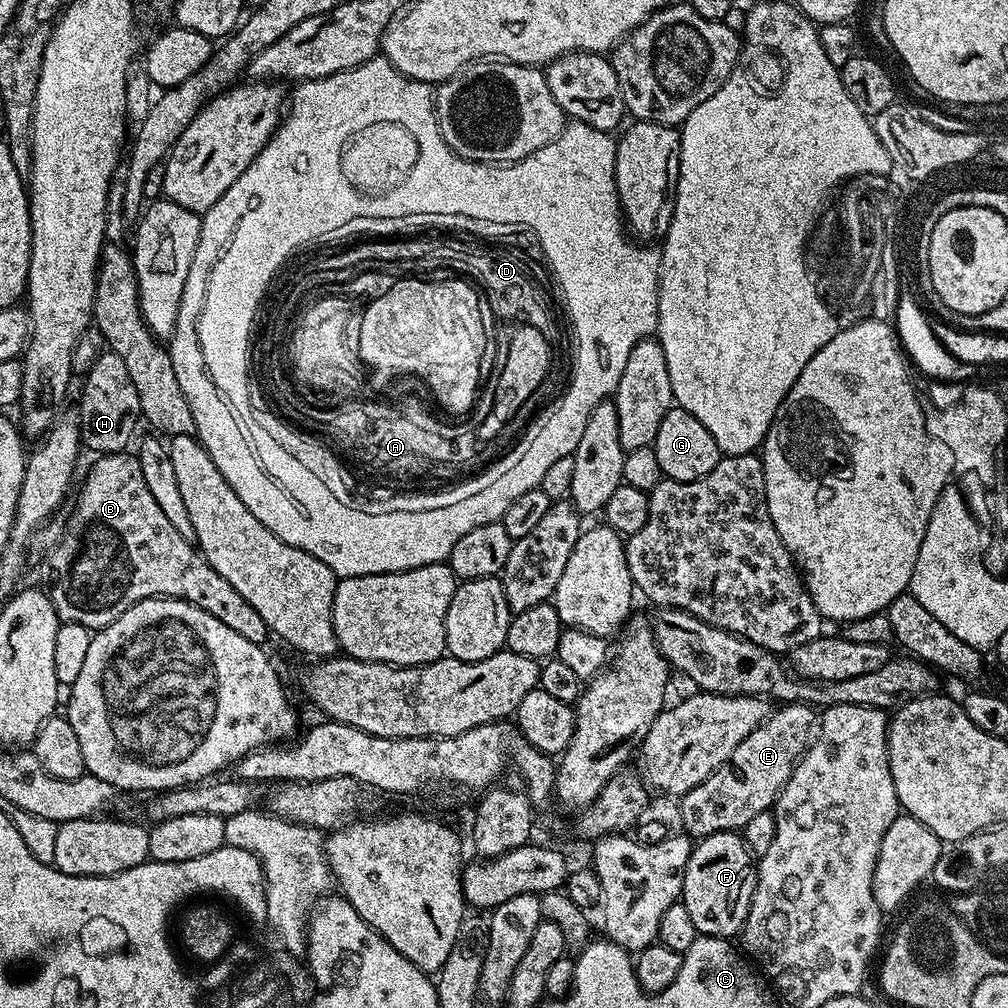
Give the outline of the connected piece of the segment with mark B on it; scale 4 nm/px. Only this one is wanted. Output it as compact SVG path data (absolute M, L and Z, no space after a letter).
M131 451L109 452L95 457L92 469L80 488L80 498L72 517L68 516L64 537L47 557L46 565L52 571L52 588L50 595L56 608L56 615L66 624L81 624L90 630L105 628L110 622L122 618L130 606L143 600L167 598L185 600L188 604L206 610L206 614L214 614L218 622L226 622L234 634L242 634L250 642L258 645L269 639L270 633L266 622L258 615L258 610L222 578L200 555L199 551L174 526L166 514L154 502L154 494L146 486L146 478L142 478L142 466Z

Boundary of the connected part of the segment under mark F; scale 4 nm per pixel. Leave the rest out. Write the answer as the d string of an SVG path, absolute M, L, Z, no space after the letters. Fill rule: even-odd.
M739 831L710 834L693 847L684 871L682 903L699 935L732 938L735 932L743 933L755 889L756 864Z

